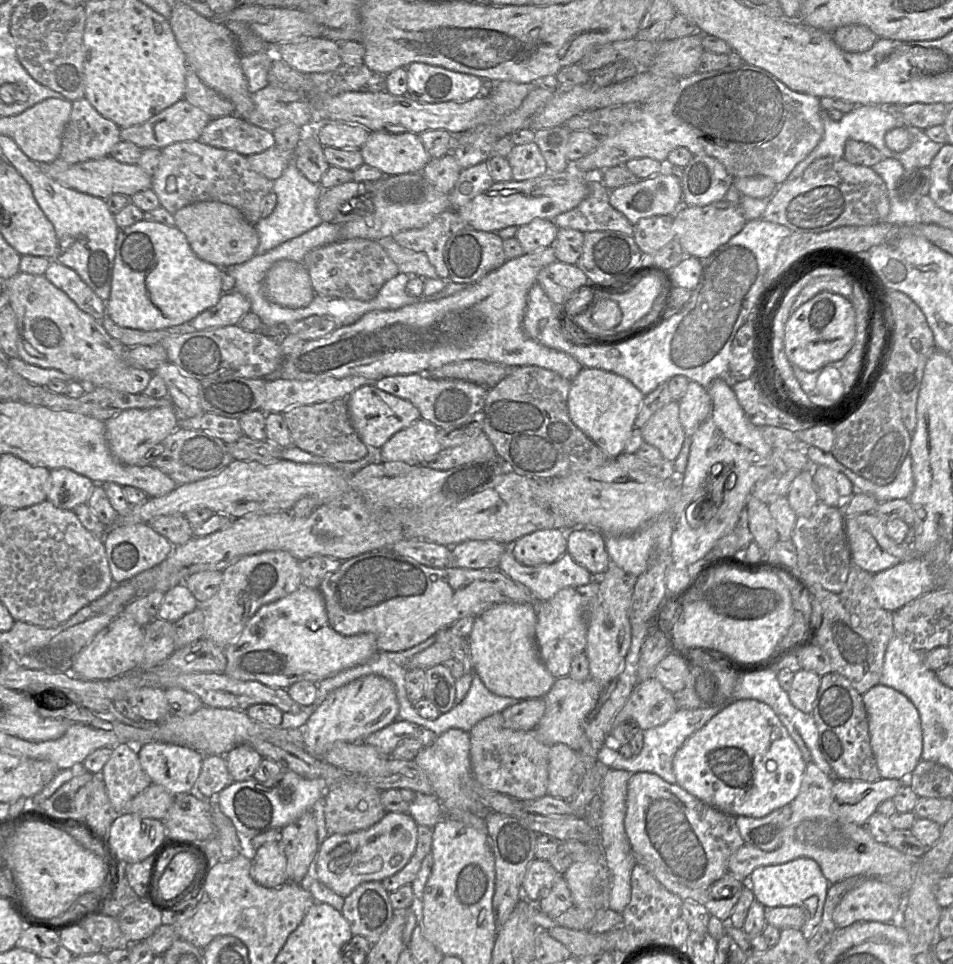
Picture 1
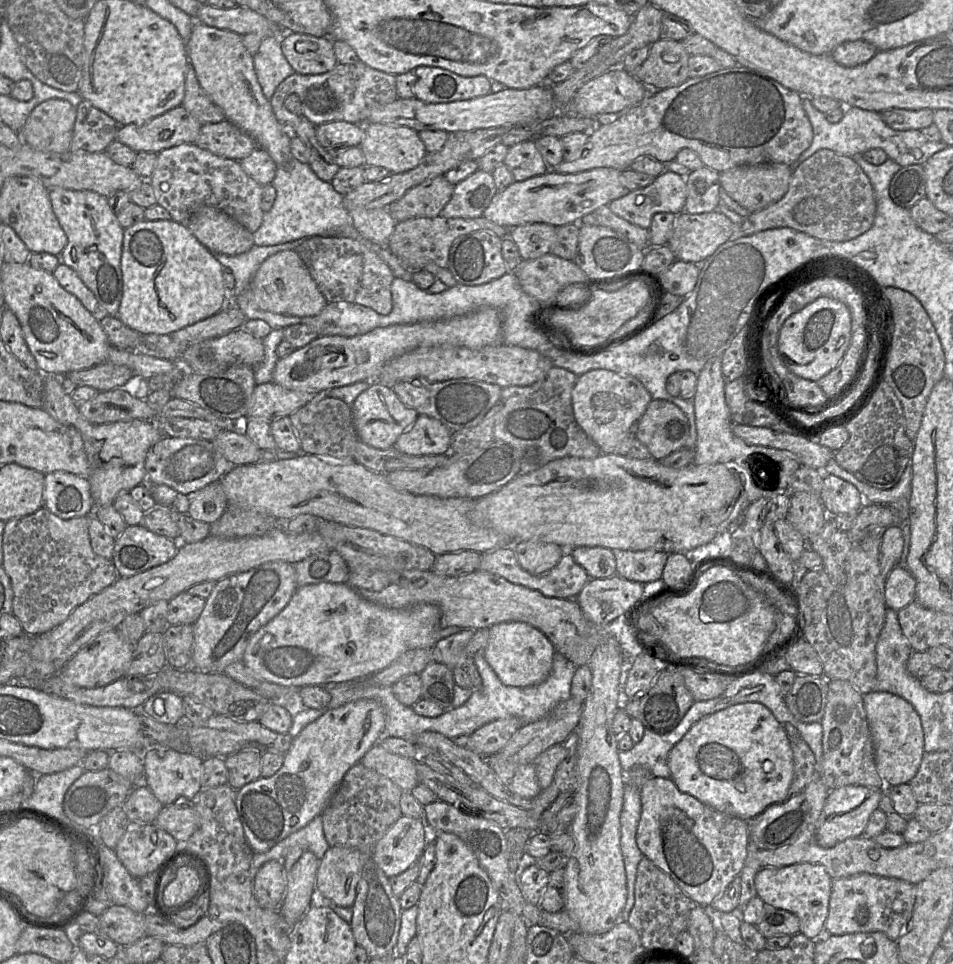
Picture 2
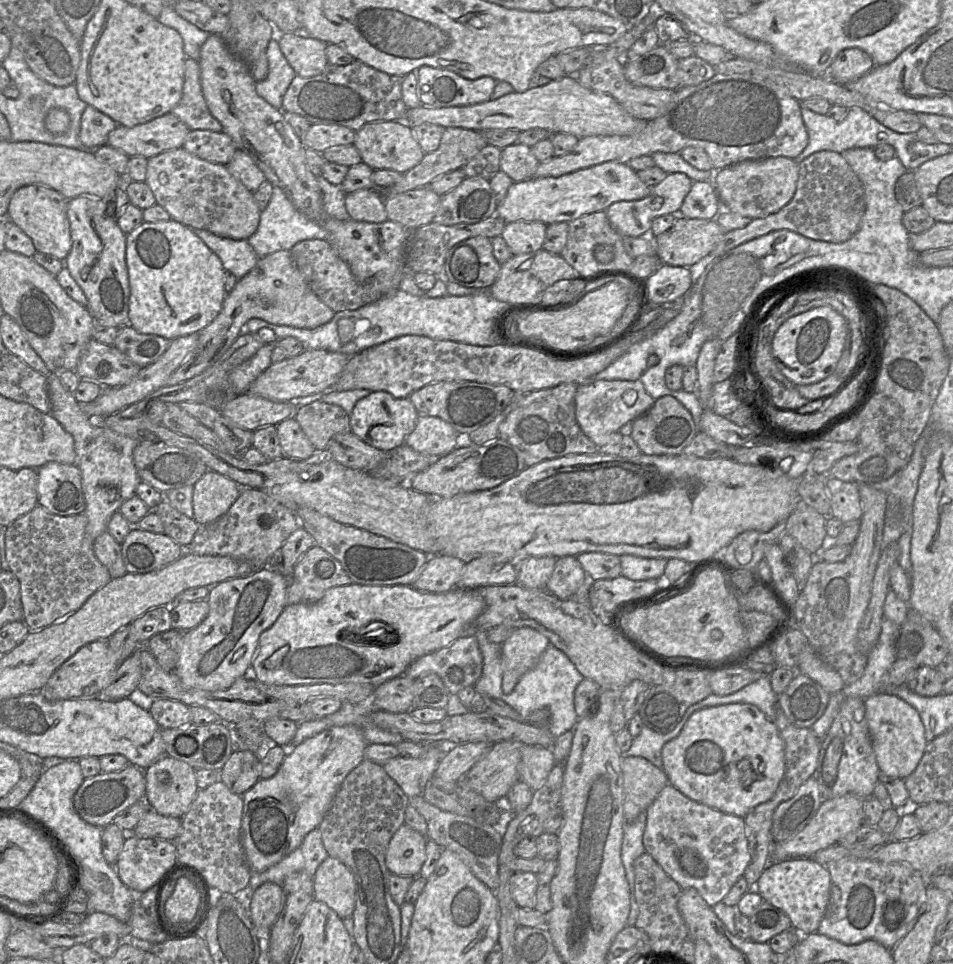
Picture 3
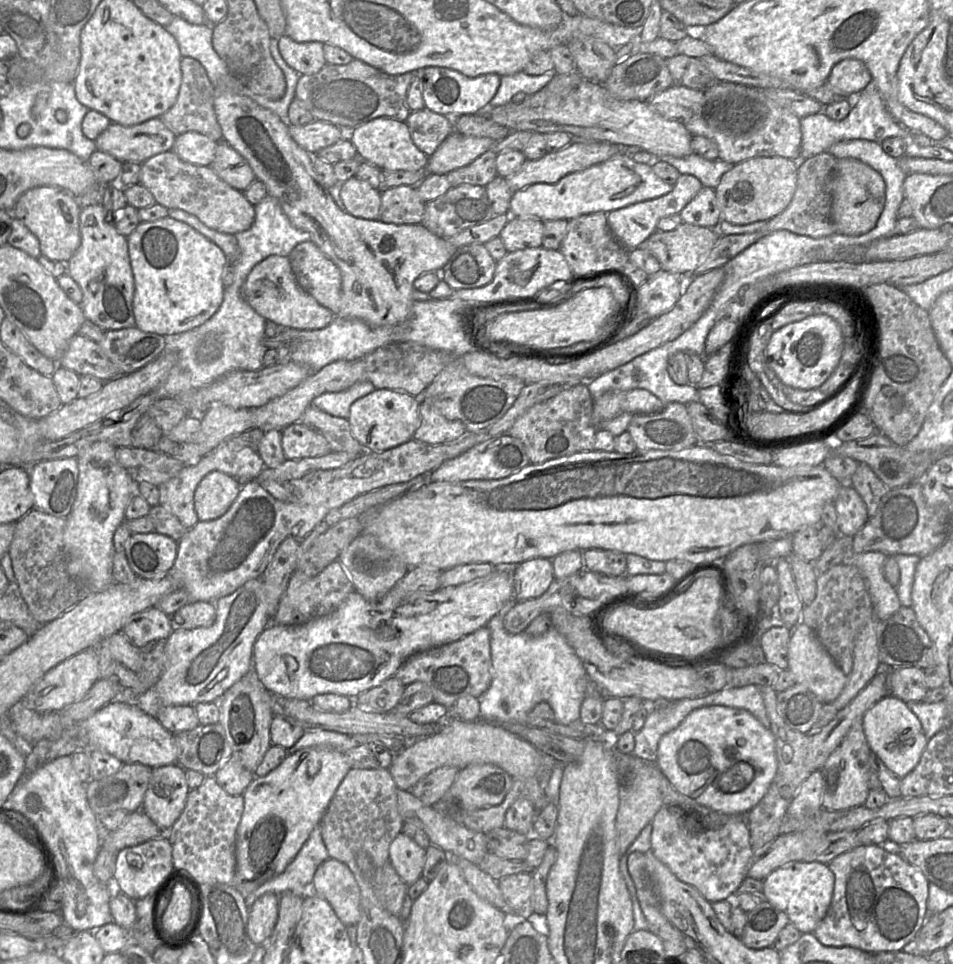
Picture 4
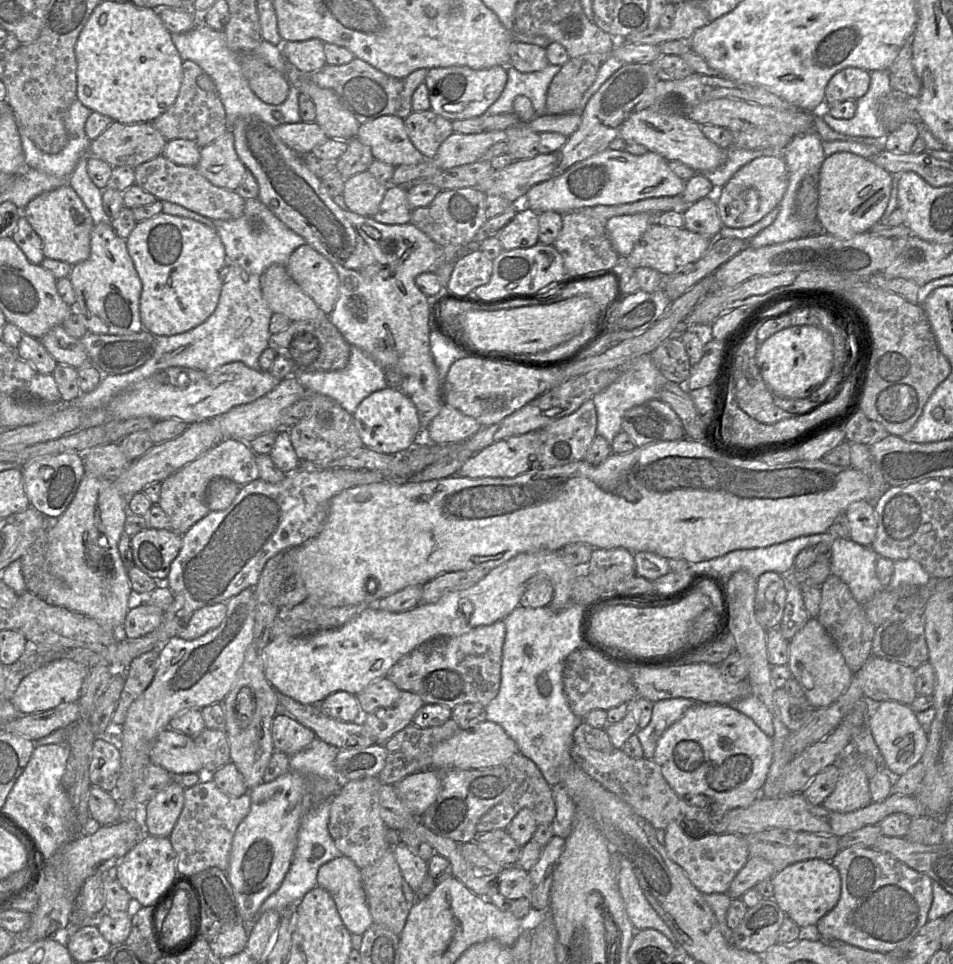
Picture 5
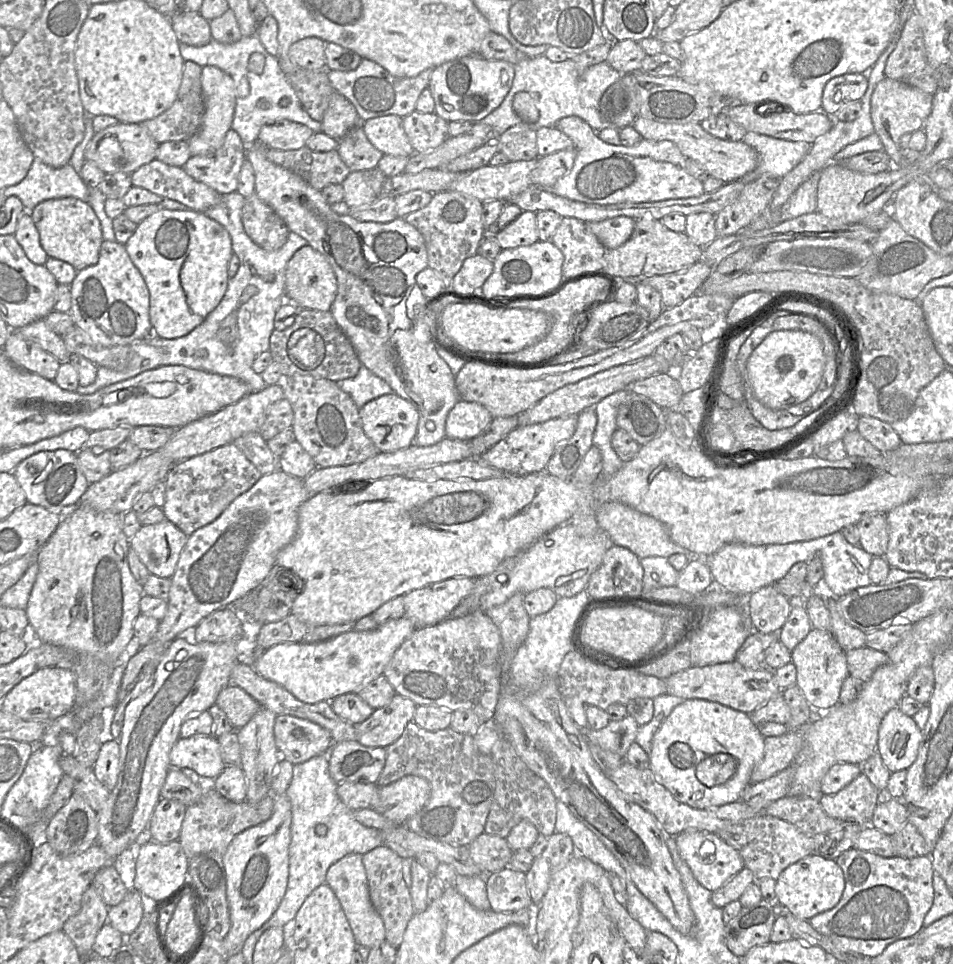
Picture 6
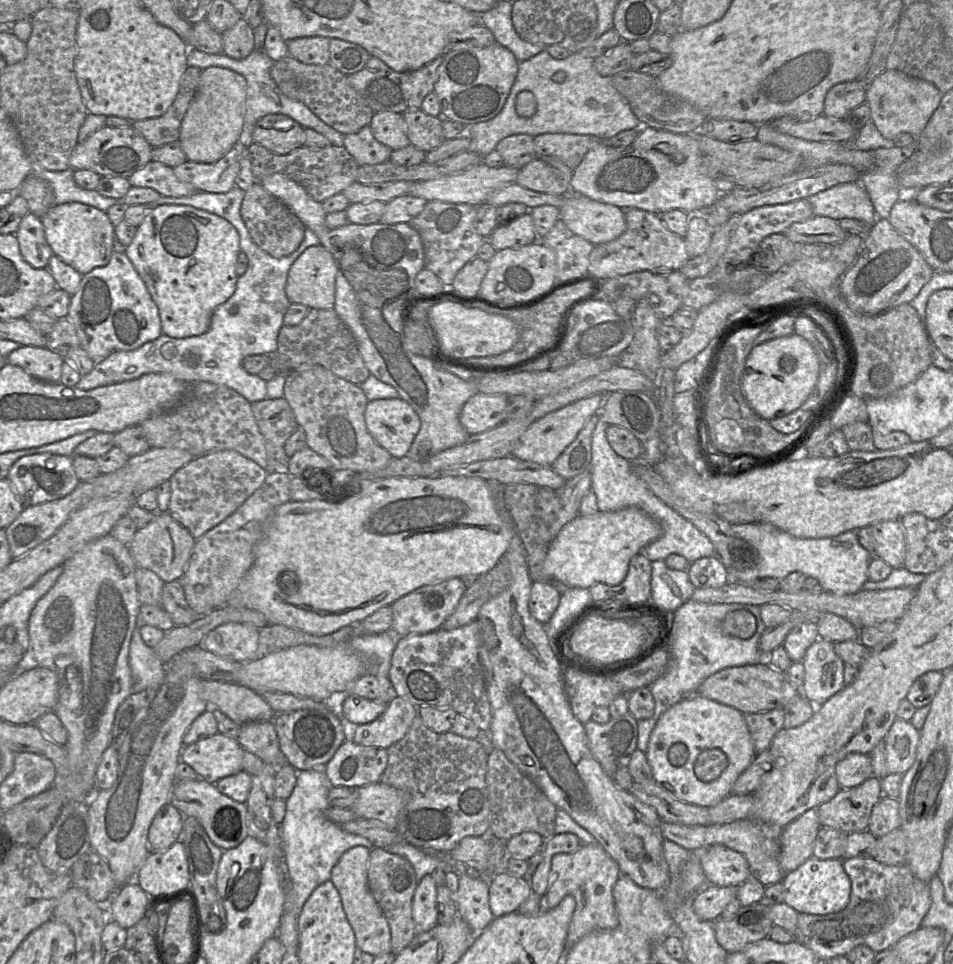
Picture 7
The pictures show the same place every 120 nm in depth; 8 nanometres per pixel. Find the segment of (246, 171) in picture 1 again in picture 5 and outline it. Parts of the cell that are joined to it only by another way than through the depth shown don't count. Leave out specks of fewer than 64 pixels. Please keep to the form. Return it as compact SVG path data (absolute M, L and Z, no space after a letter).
M163 155L135 169L135 184L154 195L157 201L180 205L211 220L232 221L244 214L245 200L237 191L216 187L202 176L196 167L177 165Z

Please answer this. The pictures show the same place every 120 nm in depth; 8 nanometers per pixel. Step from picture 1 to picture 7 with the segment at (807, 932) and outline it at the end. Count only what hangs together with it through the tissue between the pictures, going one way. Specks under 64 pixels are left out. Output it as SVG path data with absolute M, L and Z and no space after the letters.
M812 856L796 870L785 874L781 882L783 903L798 913L832 914L843 910L850 900L851 880L843 867L843 859L820 860Z

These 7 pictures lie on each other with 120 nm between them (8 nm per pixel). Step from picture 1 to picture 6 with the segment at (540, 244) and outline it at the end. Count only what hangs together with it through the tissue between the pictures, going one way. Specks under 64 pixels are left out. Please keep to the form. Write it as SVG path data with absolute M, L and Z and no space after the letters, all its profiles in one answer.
M522 211L521 215L501 230L494 239L502 249L530 246L539 241L536 213Z

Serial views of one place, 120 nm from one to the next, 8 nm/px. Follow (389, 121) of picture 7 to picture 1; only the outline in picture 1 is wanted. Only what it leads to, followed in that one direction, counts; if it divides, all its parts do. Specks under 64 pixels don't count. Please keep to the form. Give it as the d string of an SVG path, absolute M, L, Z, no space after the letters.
M371 132L360 152L365 164L379 169L384 176L421 172L430 161L419 135L414 133Z

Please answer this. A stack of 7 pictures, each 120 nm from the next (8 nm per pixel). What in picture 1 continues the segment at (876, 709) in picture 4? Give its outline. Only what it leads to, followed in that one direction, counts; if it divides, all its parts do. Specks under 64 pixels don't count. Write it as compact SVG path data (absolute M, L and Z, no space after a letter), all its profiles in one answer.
M877 684L863 694L872 751L881 778L907 780L921 761L923 734L920 715L911 700L902 692Z

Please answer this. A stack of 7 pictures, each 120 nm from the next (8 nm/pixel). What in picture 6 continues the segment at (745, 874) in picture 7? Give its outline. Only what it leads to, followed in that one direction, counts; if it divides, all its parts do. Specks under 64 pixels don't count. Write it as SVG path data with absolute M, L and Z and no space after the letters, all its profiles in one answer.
M684 831L676 837L680 855L691 869L695 879L707 890L714 892L744 868L740 853L717 833Z

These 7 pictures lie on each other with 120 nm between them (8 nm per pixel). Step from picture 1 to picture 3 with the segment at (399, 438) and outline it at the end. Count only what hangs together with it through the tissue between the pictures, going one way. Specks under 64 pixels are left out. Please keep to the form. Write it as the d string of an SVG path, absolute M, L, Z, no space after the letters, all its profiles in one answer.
M419 415L415 428L406 437L404 444L417 452L442 457L458 447L462 437L444 420Z

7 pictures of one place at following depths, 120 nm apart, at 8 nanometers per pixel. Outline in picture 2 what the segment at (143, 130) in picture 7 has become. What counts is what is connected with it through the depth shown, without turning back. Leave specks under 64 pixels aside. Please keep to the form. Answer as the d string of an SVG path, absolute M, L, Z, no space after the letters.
M189 63L185 80L185 96L182 106L202 124L218 123L226 119L224 112L201 87L194 70Z

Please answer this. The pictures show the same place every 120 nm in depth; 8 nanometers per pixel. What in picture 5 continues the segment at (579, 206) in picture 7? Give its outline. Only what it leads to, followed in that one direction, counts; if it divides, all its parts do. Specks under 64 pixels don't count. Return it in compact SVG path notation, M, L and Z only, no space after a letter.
M649 213L629 214L612 217L605 223L606 231L612 245L621 258L626 258L631 254L635 244L640 240L647 229L656 222L656 216L657 215Z

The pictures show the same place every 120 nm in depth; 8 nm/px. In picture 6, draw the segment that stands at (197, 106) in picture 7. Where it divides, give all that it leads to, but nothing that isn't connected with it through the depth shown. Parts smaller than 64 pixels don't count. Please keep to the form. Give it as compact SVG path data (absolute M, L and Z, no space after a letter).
M203 66L202 90L205 112L200 130L188 141L191 157L211 155L223 145L227 132L232 129L235 112L237 88L233 78L228 73L217 66Z

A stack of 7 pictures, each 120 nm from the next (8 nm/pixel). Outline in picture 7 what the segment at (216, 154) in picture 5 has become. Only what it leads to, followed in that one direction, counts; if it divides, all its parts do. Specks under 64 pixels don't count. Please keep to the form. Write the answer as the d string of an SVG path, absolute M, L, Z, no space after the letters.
M236 145L215 163L187 160L173 170L179 180L191 185L195 191L227 193L236 186L240 170L240 152L241 145Z

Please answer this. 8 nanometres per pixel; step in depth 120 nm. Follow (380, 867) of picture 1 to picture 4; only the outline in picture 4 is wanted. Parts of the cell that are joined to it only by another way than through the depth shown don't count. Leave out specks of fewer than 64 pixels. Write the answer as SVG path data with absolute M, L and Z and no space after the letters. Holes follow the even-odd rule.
M400 832L390 845L389 861L401 880L409 887L422 876L426 849ZM328 858L321 863L314 875L311 891L324 898L339 920L345 925L356 925L360 920L360 890L351 870L344 863Z

